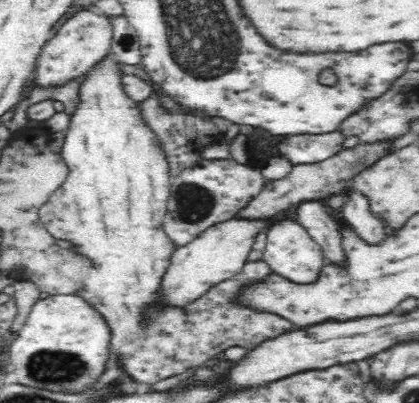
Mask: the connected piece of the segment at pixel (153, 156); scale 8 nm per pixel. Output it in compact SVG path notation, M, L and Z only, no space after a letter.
M105 57L97 66L93 67L87 74L86 78L82 81L81 89L79 89L79 103L74 112L71 113L70 125L67 131L65 131L65 139L60 149L60 154L63 156L65 163L68 167L68 174L63 185L53 192L49 199L41 205L37 210L38 220L46 227L46 230L57 239L71 239L73 241L73 250L87 255L91 261L93 261L93 269L97 271L91 271L90 275L85 281L85 285L79 296L84 297L109 323L111 331L111 343L110 343L110 357L113 357L120 365L120 371L123 371L134 381L134 383L145 383L145 385L153 385L161 379L167 379L167 377L173 377L179 375L187 369L195 369L199 366L203 366L209 359L213 359L215 355L225 351L229 347L245 347L245 349L251 349L254 345L257 345L261 340L265 338L275 337L277 334L283 333L285 329L293 329L293 323L281 316L281 314L267 312L267 310L259 310L259 308L253 308L249 304L241 304L239 297L243 295L245 289L247 289L247 283L239 281L239 279L227 279L217 282L212 285L205 293L202 293L199 297L196 297L192 302L187 302L182 306L177 304L169 304L169 302L163 302L161 298L161 283L163 277L168 271L170 266L173 252L177 246L169 241L169 237L163 233L163 217L165 217L165 201L169 197L169 181L171 179L168 174L168 167L166 167L166 161L160 147L156 147L156 139L153 136L153 132L149 131L149 128L140 121L138 117L138 109L136 109L137 101L131 99L125 92L123 85L121 84L121 73L119 63L113 61L112 57Z

